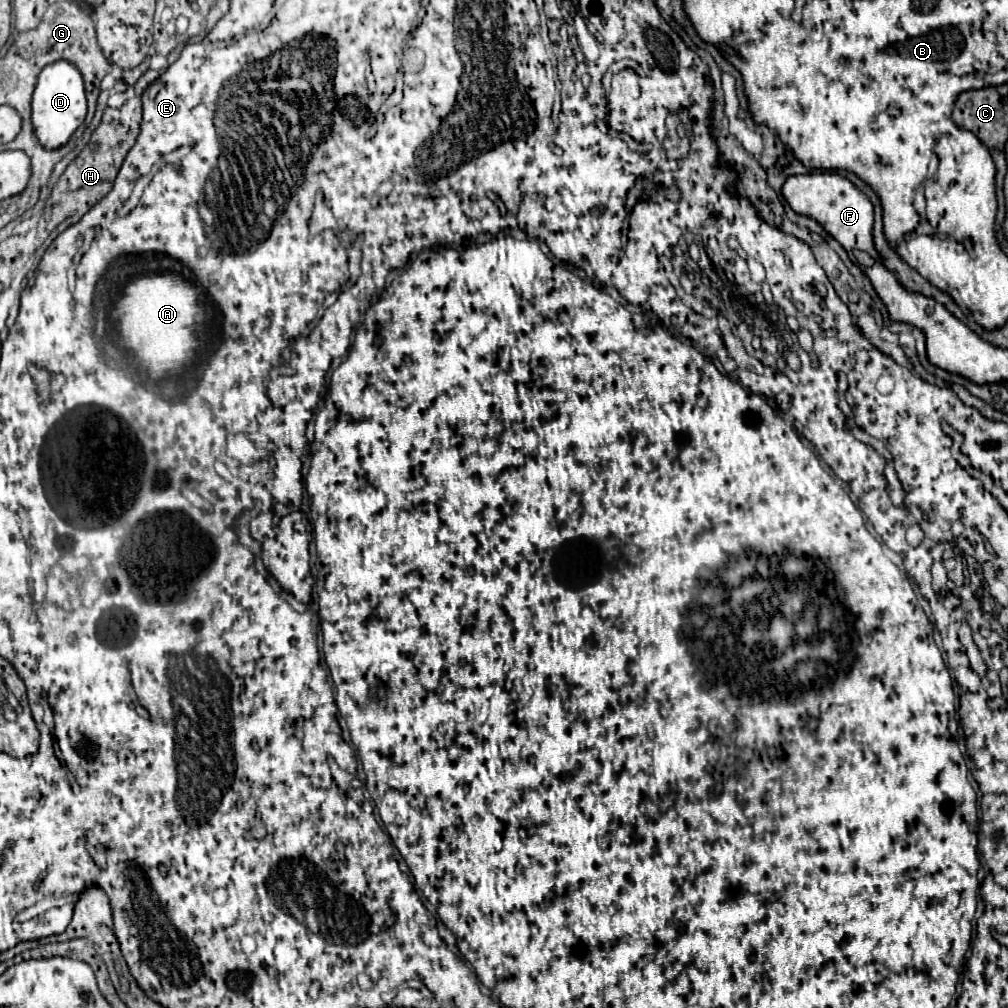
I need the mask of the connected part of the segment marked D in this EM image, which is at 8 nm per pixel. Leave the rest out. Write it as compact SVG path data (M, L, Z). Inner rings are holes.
M64 59L46 65L38 75L38 85L34 89L34 99L32 99L32 125L38 141L46 149L62 147L64 143L68 143L72 133L84 123L84 117L86 117L84 79L76 69L76 65Z

